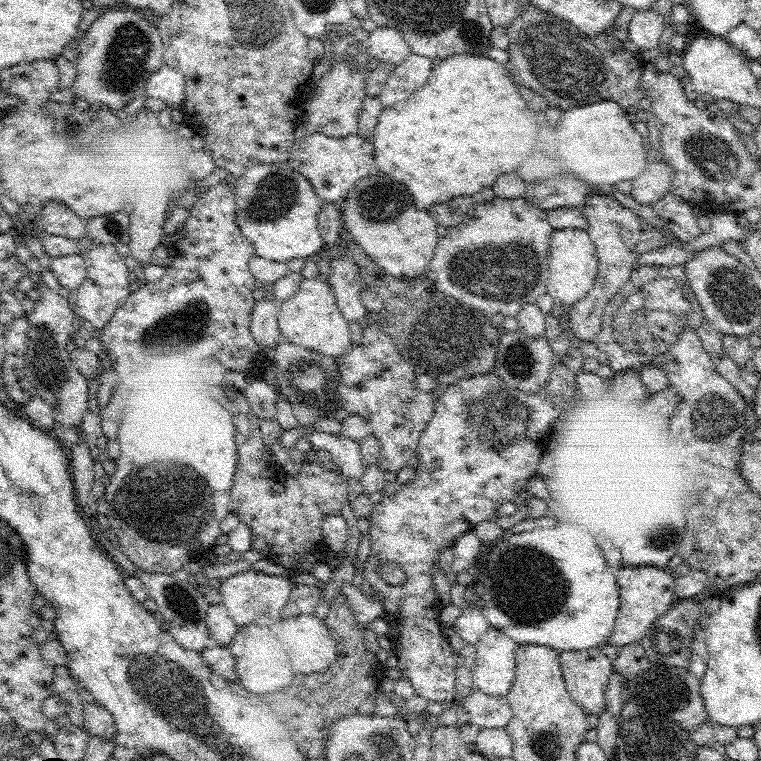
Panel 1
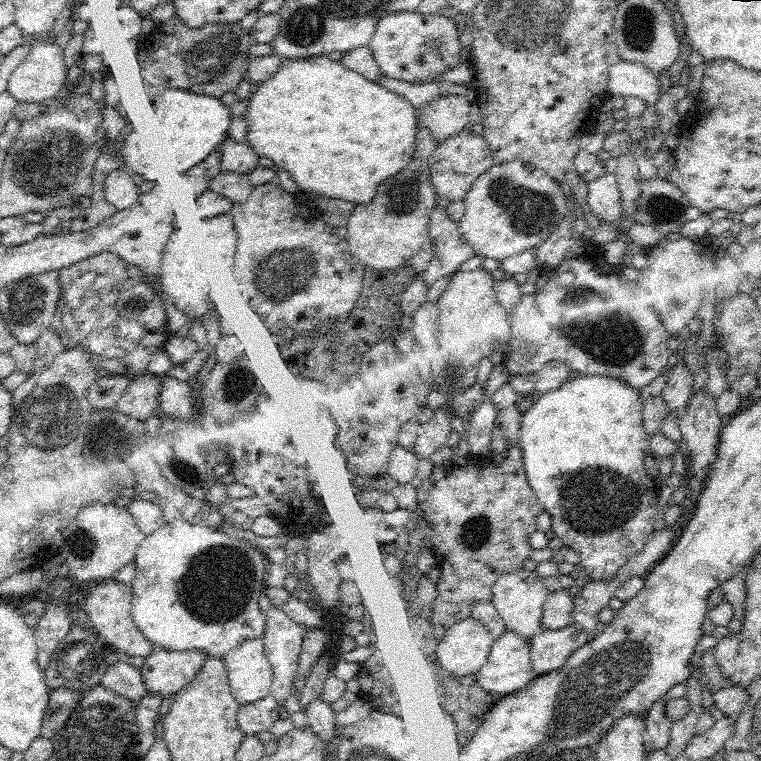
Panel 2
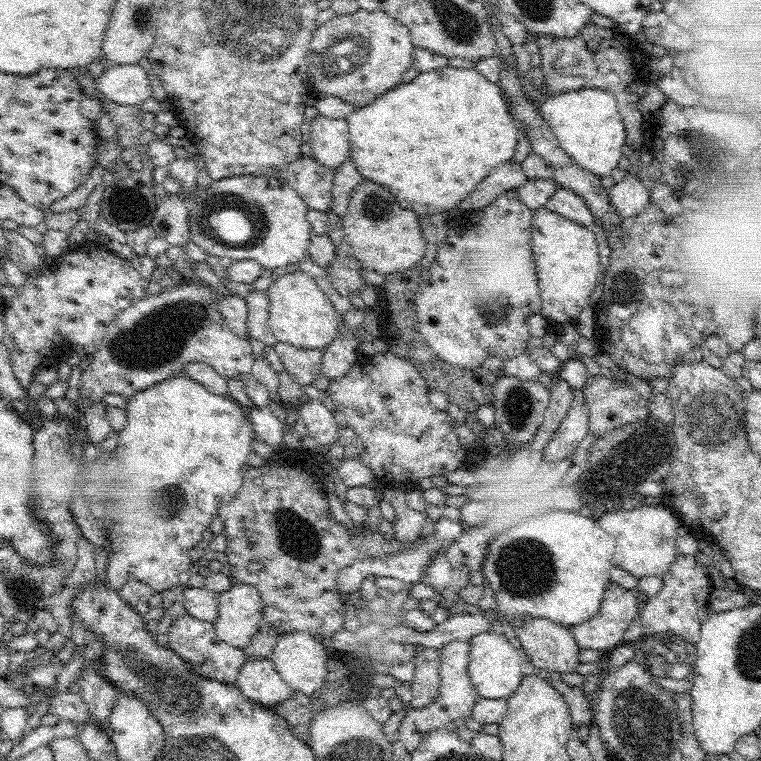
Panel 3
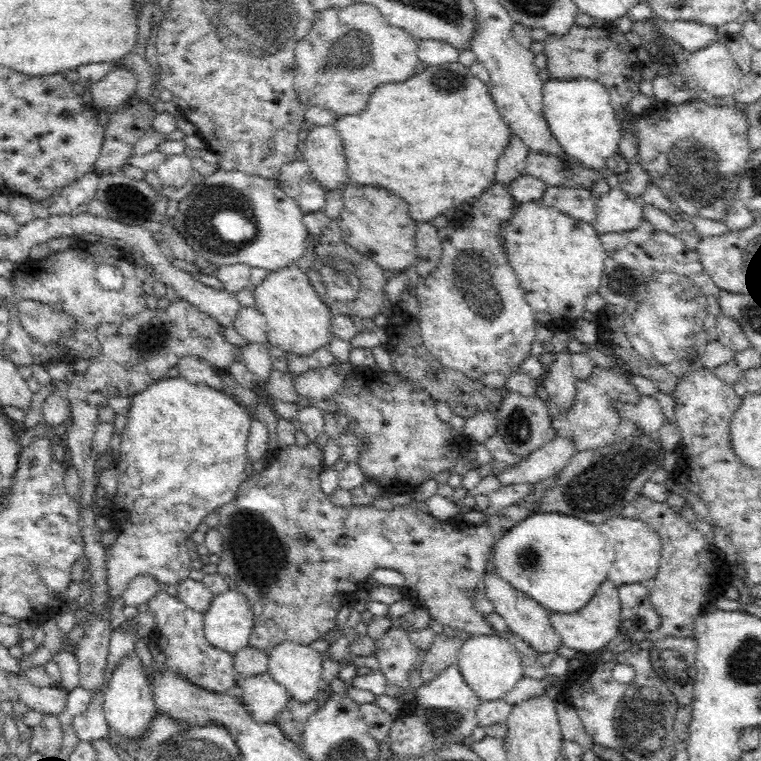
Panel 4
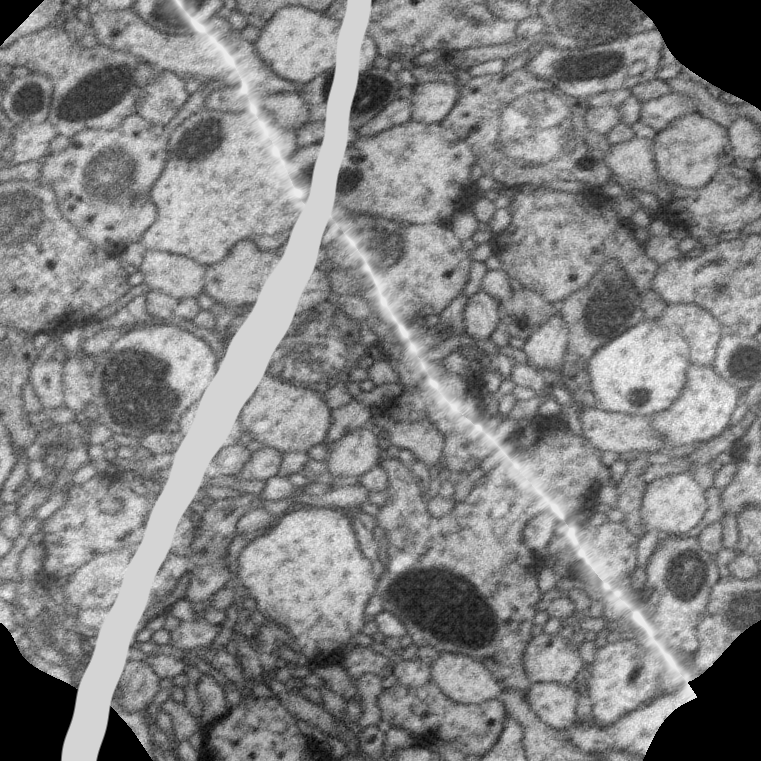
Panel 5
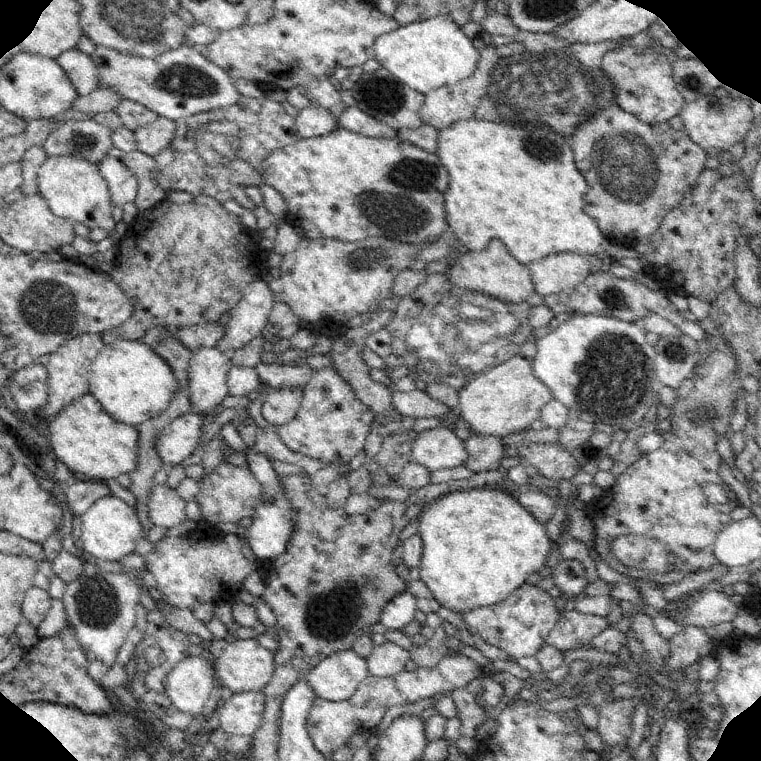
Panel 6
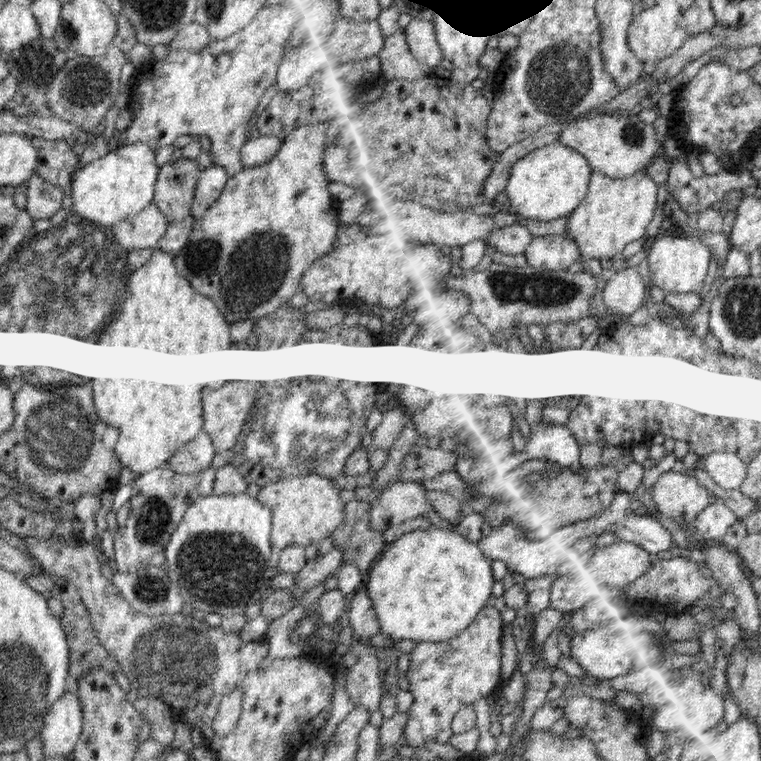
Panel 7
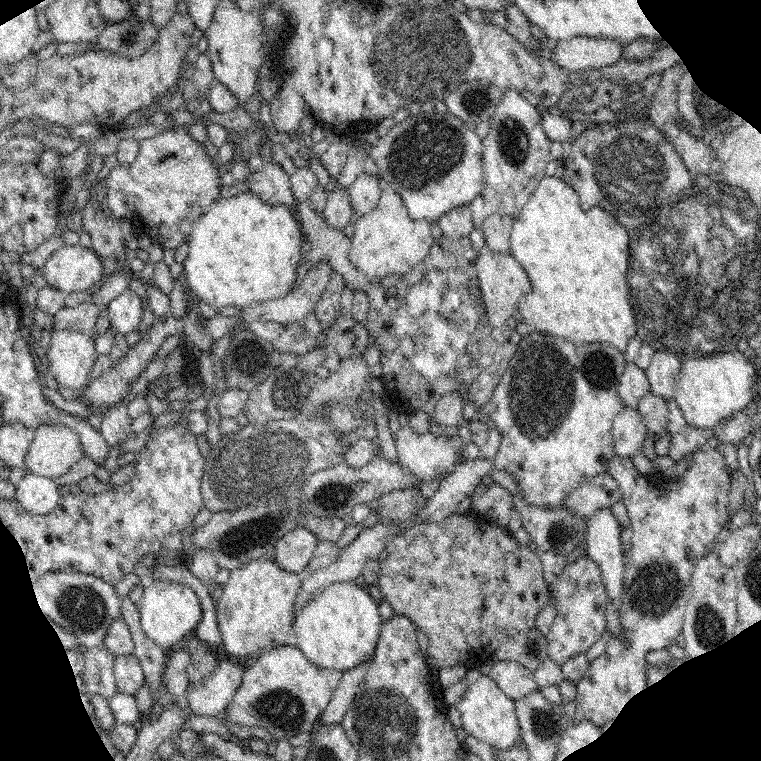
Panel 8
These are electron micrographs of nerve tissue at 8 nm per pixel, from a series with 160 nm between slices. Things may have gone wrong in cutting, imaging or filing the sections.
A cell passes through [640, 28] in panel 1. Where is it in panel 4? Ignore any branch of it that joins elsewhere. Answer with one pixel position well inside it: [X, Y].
[692, 36]

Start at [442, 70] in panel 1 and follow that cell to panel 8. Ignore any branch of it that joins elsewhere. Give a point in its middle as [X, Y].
[575, 260]

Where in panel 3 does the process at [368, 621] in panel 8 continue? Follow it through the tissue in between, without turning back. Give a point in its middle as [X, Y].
[554, 566]

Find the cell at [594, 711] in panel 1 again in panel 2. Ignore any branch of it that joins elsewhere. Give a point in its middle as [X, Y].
[164, 673]

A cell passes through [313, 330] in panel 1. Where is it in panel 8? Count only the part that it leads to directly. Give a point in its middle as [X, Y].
[387, 241]

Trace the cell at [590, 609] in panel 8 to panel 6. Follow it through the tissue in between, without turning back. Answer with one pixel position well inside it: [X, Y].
[152, 138]

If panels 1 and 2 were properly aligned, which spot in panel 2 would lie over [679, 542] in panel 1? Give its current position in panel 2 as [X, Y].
[65, 548]

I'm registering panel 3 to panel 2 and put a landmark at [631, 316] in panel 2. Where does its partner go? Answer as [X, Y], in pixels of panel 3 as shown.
[135, 322]

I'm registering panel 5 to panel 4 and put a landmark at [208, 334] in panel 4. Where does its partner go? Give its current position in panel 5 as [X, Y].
[247, 484]

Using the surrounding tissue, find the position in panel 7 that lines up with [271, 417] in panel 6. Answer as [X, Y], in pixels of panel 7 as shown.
[481, 303]

